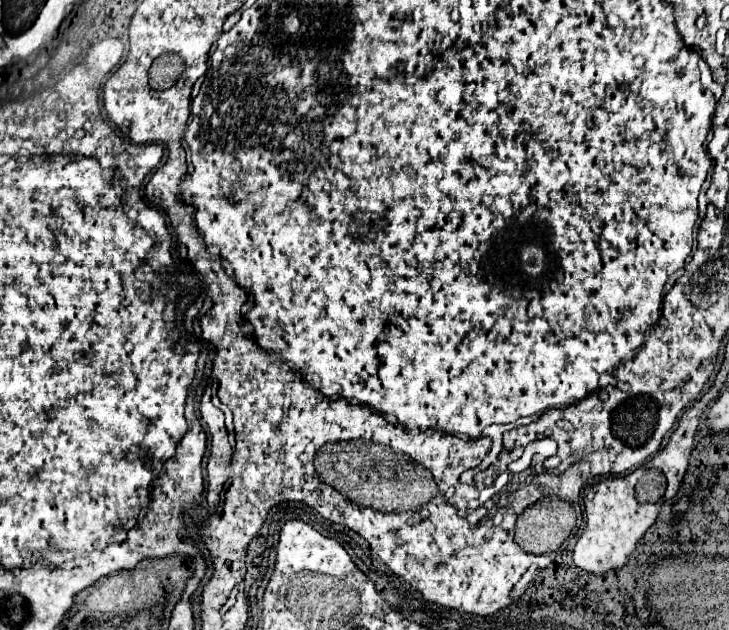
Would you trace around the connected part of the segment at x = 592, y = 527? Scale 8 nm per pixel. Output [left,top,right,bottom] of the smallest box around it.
[573,476,661,574]

